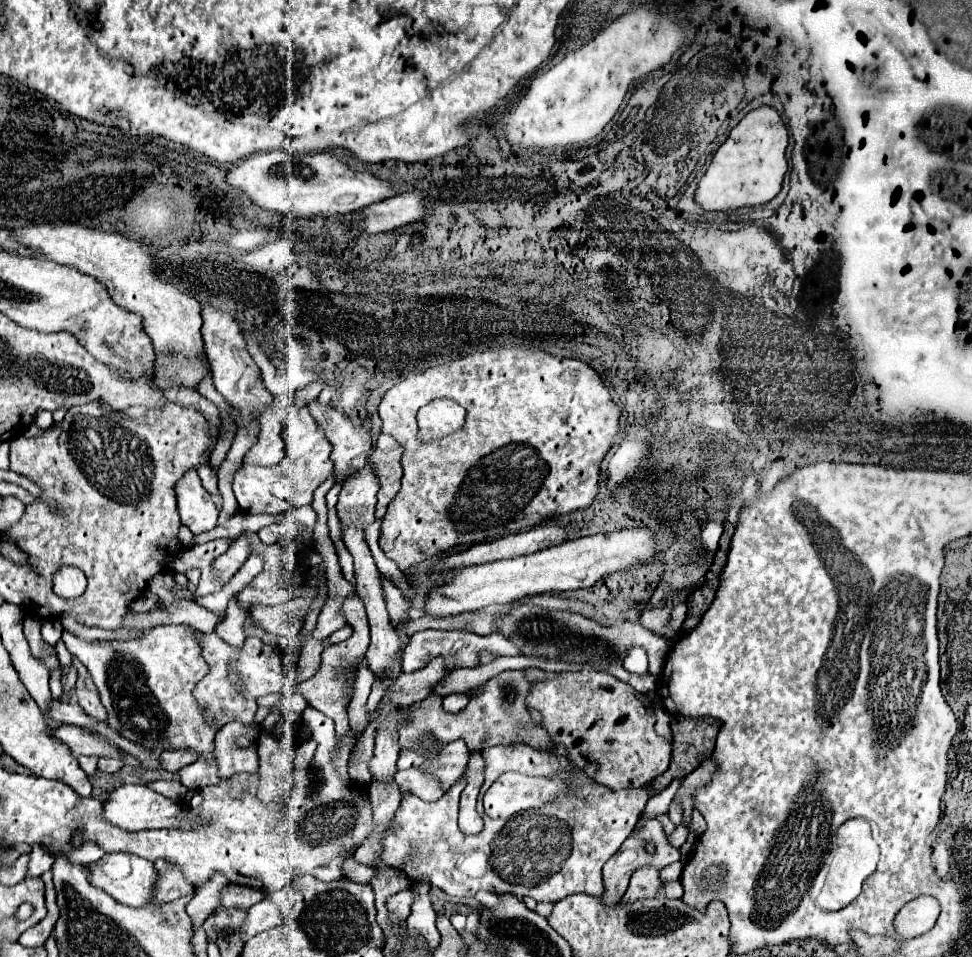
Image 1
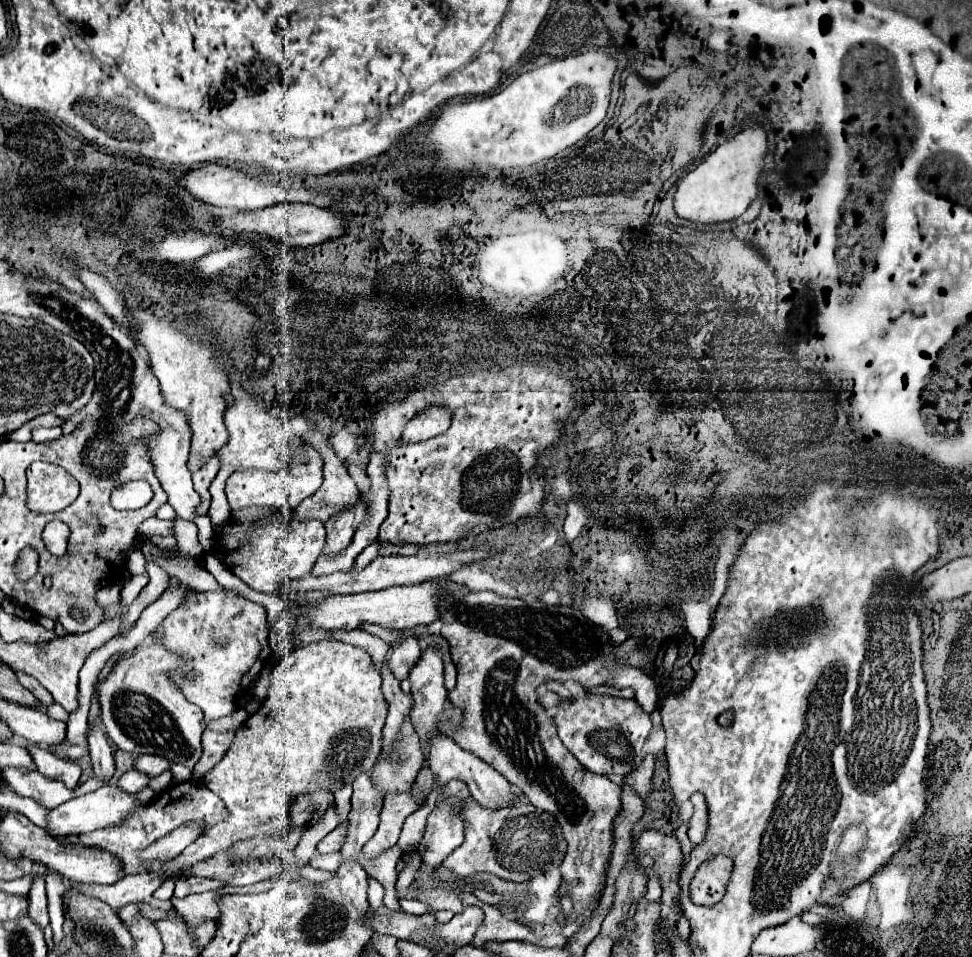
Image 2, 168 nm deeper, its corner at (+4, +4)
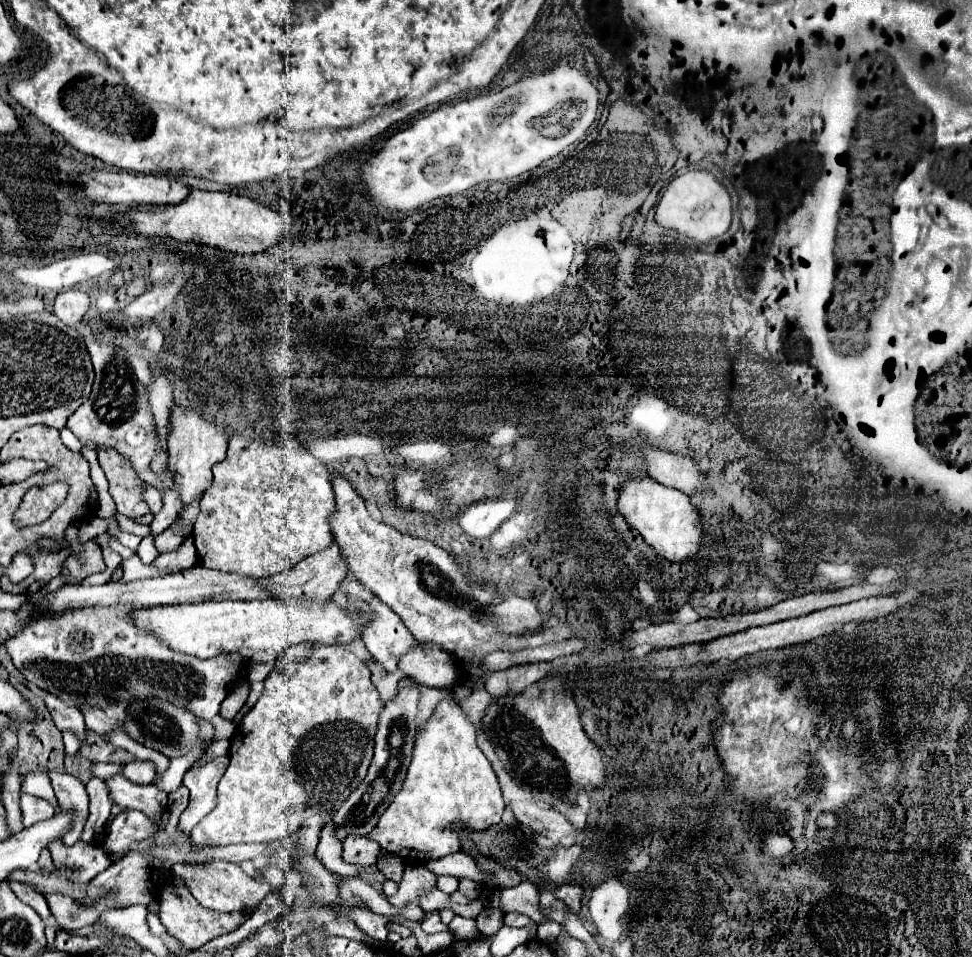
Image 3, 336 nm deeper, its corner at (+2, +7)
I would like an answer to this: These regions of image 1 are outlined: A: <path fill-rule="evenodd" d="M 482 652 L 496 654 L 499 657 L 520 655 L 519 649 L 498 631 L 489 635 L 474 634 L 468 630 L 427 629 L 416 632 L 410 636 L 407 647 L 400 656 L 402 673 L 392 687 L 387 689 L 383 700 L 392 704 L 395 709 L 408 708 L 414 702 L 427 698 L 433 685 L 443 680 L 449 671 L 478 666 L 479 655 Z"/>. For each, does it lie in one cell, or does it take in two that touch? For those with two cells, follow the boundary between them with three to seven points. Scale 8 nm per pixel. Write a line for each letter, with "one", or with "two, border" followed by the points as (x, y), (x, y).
A: two, border (448, 671), (443, 665), (443, 661), (437, 656), (418, 669), (402, 672)

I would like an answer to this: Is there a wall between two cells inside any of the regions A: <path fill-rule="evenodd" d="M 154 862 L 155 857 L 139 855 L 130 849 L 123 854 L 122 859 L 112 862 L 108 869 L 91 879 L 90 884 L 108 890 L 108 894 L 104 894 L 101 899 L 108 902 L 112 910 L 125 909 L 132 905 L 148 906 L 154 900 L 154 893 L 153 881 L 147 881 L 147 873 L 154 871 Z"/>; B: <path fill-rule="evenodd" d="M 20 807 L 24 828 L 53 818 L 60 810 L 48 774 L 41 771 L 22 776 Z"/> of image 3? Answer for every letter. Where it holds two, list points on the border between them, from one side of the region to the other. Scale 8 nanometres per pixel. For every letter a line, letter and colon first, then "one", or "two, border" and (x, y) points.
A: one
B: two, border (22, 792), (28, 792), (44, 798), (55, 812)

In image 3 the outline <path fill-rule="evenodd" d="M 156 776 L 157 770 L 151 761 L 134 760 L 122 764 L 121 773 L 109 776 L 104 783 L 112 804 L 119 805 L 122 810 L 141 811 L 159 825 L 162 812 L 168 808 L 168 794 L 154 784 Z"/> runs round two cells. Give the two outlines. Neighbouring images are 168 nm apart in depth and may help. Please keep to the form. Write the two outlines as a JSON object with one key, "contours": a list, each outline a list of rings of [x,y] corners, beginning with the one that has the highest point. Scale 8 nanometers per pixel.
{"contours":[[[[134,760],[130,763],[122,764],[120,775],[123,775],[131,783],[151,784],[154,783],[157,770],[151,761]]],[[[120,774],[109,776],[104,783],[112,804],[119,805],[122,810],[141,811],[146,818],[159,825],[162,812],[168,808],[168,794],[157,788],[156,784],[131,783]]]]}

